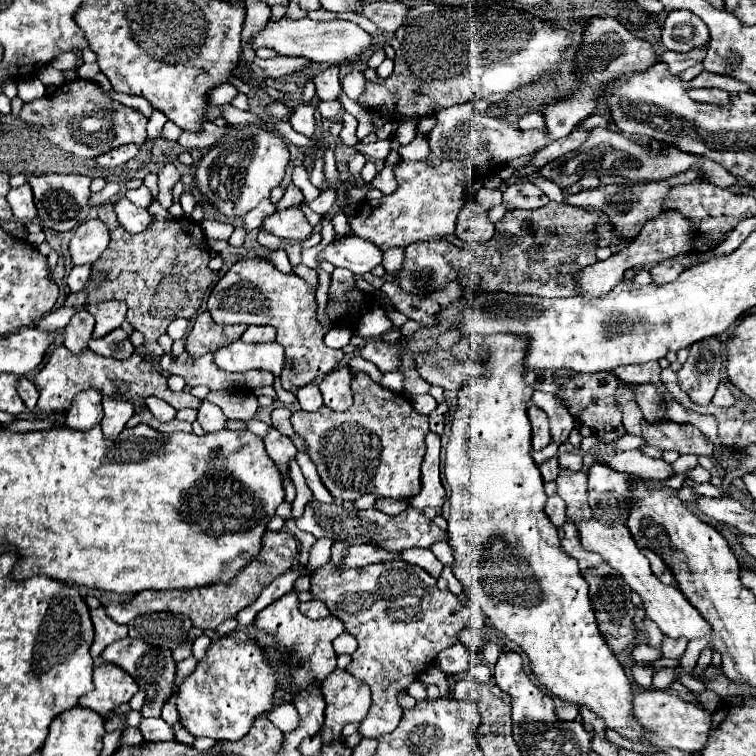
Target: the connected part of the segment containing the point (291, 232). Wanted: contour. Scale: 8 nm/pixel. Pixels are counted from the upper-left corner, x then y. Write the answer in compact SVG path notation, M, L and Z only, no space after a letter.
M299 208L277 210L269 218L265 218L261 228L265 228L269 234L275 234L283 240L295 240L295 242L309 238L313 232L313 226L307 222L307 218Z

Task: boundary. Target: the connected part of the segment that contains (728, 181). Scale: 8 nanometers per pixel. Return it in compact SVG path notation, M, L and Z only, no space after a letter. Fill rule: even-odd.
M607 128L589 130L589 138L581 146L581 150L575 150L573 154L565 154L565 158L559 158L559 160L543 166L541 176L549 178L557 186L577 184L585 176L613 176L613 174L615 176L625 176L631 182L647 182L647 180L655 182L657 178L669 178L669 174L679 174L679 170L689 170L689 166L697 166L697 170L701 170L701 174L705 174L705 180L711 182L713 186L719 186L719 188L725 188L725 190L727 188L755 188L755 186L749 186L749 182L741 182L741 178L729 174L729 170L721 168L721 164L717 164L713 160L707 160L703 156L685 154L685 152L679 152L677 148L663 150L661 154L653 154L653 150L649 150L649 146L639 146L633 140L629 140L627 136L623 136L621 132L611 132ZM567 162L577 164L575 174L561 172L561 168Z

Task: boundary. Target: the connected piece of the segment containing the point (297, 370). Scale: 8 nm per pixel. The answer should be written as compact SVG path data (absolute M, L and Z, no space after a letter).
M245 258L233 264L227 274L215 284L207 300L207 310L217 324L263 324L277 328L277 342L285 348L287 362L293 364L281 374L281 384L285 390L293 390L311 384L317 378L333 371L343 359L341 349L330 349L323 338L327 328L323 328L317 318L315 294L297 274L281 274L269 262L259 258Z

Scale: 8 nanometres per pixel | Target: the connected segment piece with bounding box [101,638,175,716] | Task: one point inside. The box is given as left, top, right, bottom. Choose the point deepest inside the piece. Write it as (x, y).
(152, 667)

